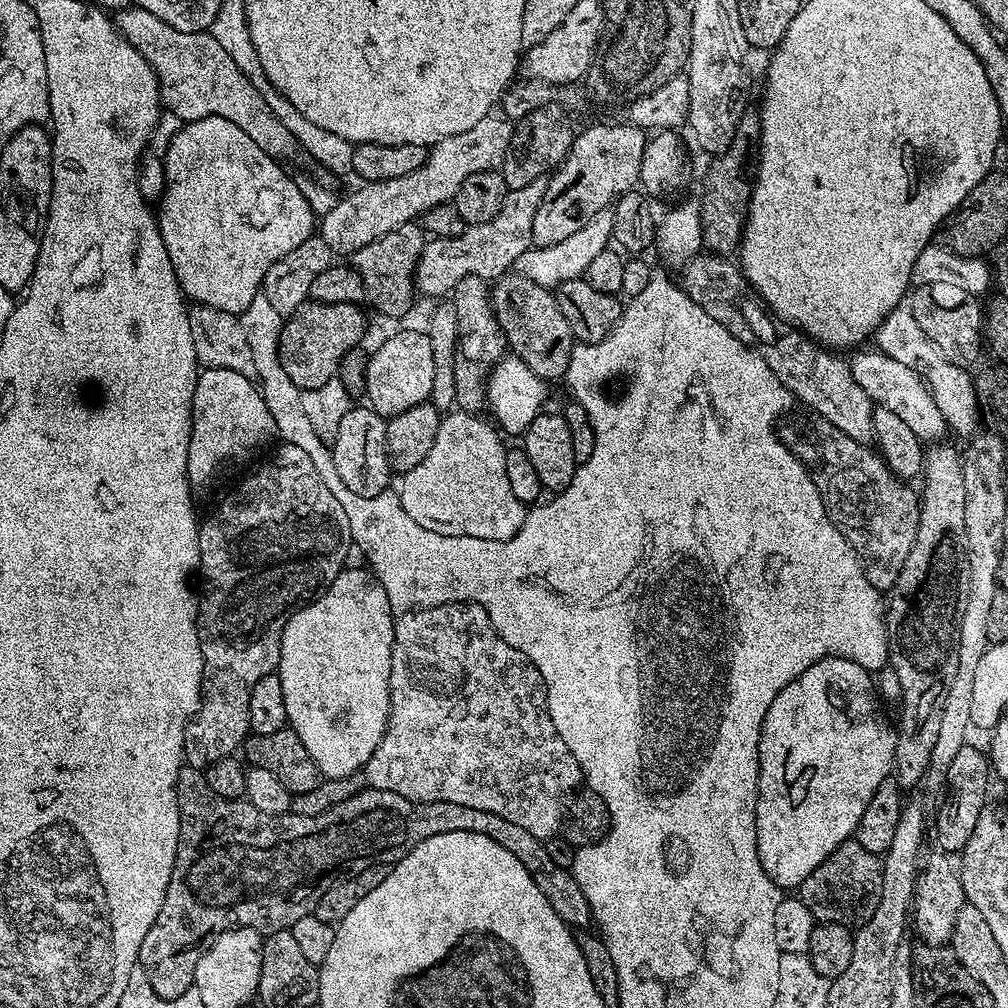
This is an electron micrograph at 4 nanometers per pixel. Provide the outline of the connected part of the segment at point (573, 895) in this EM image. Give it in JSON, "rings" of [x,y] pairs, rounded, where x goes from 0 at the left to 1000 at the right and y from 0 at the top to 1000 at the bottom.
{"rings":[[[186,760],[180,761],[175,773],[175,795],[177,796],[177,804],[179,805],[179,826],[177,827],[173,863],[169,867],[169,879],[165,879],[165,887],[161,891],[161,903],[157,903],[157,911],[153,911],[153,919],[149,919],[149,923],[145,923],[145,931],[141,931],[137,953],[138,959],[140,961],[143,959],[143,968],[147,971],[145,973],[146,979],[151,980],[153,986],[157,986],[166,992],[178,992],[186,989],[188,981],[191,979],[190,971],[192,970],[192,962],[194,961],[195,945],[193,943],[183,944],[186,940],[190,940],[193,937],[198,936],[198,938],[201,938],[207,931],[235,919],[239,921],[251,921],[260,927],[289,923],[292,915],[296,915],[296,911],[304,911],[313,906],[315,899],[315,891],[319,891],[319,887],[323,887],[323,883],[327,883],[327,879],[331,879],[336,873],[340,873],[343,869],[355,867],[359,863],[366,861],[369,857],[384,857],[388,859],[403,847],[407,847],[407,843],[411,843],[411,839],[415,839],[415,835],[423,835],[423,831],[431,831],[431,827],[446,827],[450,823],[462,823],[470,827],[482,827],[482,831],[490,831],[490,835],[494,835],[494,839],[502,839],[502,843],[506,843],[506,847],[510,847],[514,851],[514,855],[518,855],[518,859],[522,859],[522,863],[530,871],[534,883],[538,883],[538,887],[542,887],[542,895],[546,895],[546,899],[550,899],[550,907],[554,907],[554,911],[558,911],[568,922],[579,923],[588,916],[585,895],[581,895],[581,887],[577,887],[577,879],[573,879],[573,875],[567,870],[566,864],[554,859],[540,842],[538,834],[530,831],[530,827],[525,827],[523,823],[518,823],[518,819],[514,819],[514,815],[502,815],[502,812],[497,812],[494,808],[486,808],[482,804],[466,804],[466,800],[454,800],[454,796],[415,796],[414,794],[404,794],[403,792],[399,792],[399,788],[391,788],[387,784],[375,784],[374,782],[364,780],[357,787],[351,788],[349,792],[345,792],[341,796],[336,796],[333,800],[328,800],[322,807],[315,808],[314,811],[300,811],[289,805],[280,810],[273,810],[272,808],[260,808],[260,804],[256,804],[256,800],[249,798],[245,792],[229,794],[228,792],[220,792],[216,788],[212,788],[212,784],[208,784],[208,776],[204,776],[201,765],[197,762],[188,762]]]}

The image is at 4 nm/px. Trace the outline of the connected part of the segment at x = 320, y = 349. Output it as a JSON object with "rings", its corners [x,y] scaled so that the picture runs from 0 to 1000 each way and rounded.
{"rings":[[[307,300],[283,316],[278,332],[278,358],[292,383],[301,388],[312,387],[335,373],[339,355],[349,345],[358,344],[360,337],[357,336],[365,325],[359,307],[357,302]]]}

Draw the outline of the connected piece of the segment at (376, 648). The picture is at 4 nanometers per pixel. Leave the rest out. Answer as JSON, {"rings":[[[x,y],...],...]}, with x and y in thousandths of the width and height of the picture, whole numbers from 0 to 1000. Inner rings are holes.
{"rings":[[[361,563],[341,564],[340,567],[335,569],[335,573],[331,573],[331,577],[327,577],[327,581],[315,594],[309,595],[308,598],[295,603],[286,612],[280,629],[280,637],[278,638],[276,670],[280,677],[280,689],[284,691],[286,718],[290,725],[296,728],[296,732],[300,732],[300,740],[304,740],[308,752],[312,752],[318,771],[327,773],[343,772],[345,769],[358,765],[361,757],[367,752],[367,748],[371,748],[371,744],[385,719],[385,708],[389,705],[389,697],[387,696],[387,653],[389,652],[390,641],[391,608],[387,597],[383,593],[383,585],[379,585],[379,581],[374,577],[368,566]]]}

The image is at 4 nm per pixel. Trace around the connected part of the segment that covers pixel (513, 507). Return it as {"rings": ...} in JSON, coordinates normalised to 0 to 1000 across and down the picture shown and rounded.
{"rings":[[[459,407],[445,408],[437,418],[427,450],[411,466],[400,469],[401,477],[395,481],[397,497],[415,522],[443,532],[505,536],[520,521],[522,501],[510,494],[510,486],[502,478],[504,444],[496,438],[493,422],[483,421],[478,414]]]}

